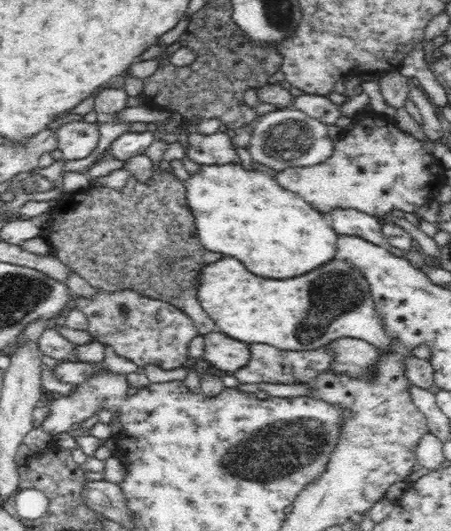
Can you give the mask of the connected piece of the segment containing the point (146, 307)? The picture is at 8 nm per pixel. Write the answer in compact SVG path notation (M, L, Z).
M134 289L99 290L94 299L75 299L75 308L89 321L87 331L93 341L111 345L114 351L133 361L143 371L149 363L163 369L176 369L188 361L188 344L199 331L194 320L168 302L142 296Z

